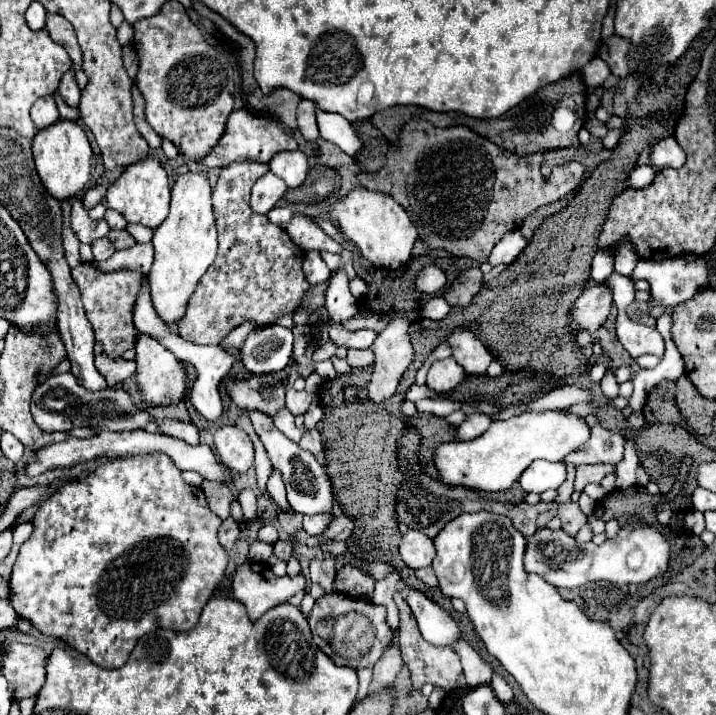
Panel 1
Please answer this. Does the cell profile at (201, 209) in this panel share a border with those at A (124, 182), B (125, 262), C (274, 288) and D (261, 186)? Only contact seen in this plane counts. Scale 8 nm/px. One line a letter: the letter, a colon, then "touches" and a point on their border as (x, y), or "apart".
A: touches (168, 208)
B: touches (153, 257)
C: touches (210, 264)
D: apart

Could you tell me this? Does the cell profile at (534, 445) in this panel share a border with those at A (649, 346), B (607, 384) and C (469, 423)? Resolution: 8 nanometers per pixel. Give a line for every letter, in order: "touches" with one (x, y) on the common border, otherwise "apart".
A: apart
B: apart
C: touches (474, 438)

